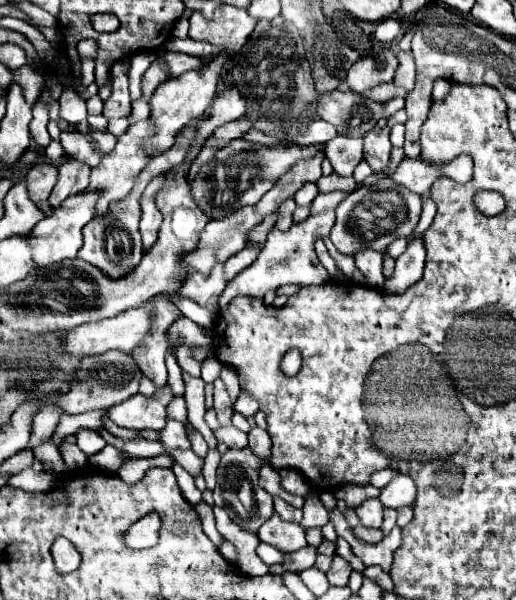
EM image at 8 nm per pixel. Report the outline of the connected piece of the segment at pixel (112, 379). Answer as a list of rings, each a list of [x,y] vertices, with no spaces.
[[[107,351],[101,355],[89,355],[81,361],[81,367],[77,371],[77,381],[71,385],[71,391],[67,395],[41,399],[41,403],[57,403],[65,409],[65,413],[85,413],[93,409],[107,411],[109,407],[125,401],[127,397],[133,397],[139,391],[141,377],[143,373],[137,369],[137,363],[129,353]]]

